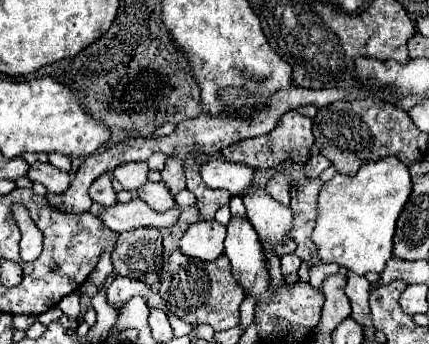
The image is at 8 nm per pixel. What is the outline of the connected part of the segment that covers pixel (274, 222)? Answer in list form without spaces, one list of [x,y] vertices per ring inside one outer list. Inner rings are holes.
[[[252,188],[242,196],[242,200],[246,206],[246,216],[258,232],[264,252],[276,256],[276,248],[290,238],[290,206],[282,206],[278,200],[270,198],[270,194],[266,194],[266,188]]]

